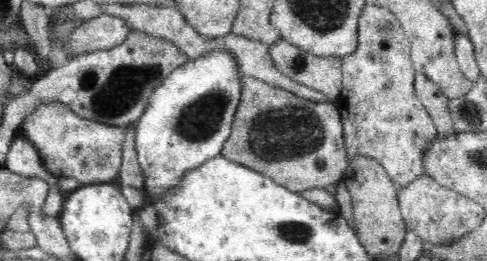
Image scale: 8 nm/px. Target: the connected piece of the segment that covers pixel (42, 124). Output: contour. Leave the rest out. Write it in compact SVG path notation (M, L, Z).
M56 100L30 112L22 120L18 135L28 139L38 149L42 163L53 176L75 178L79 186L110 183L118 176L121 187L143 190L145 177L138 163L135 128L135 123L117 127L82 118Z

